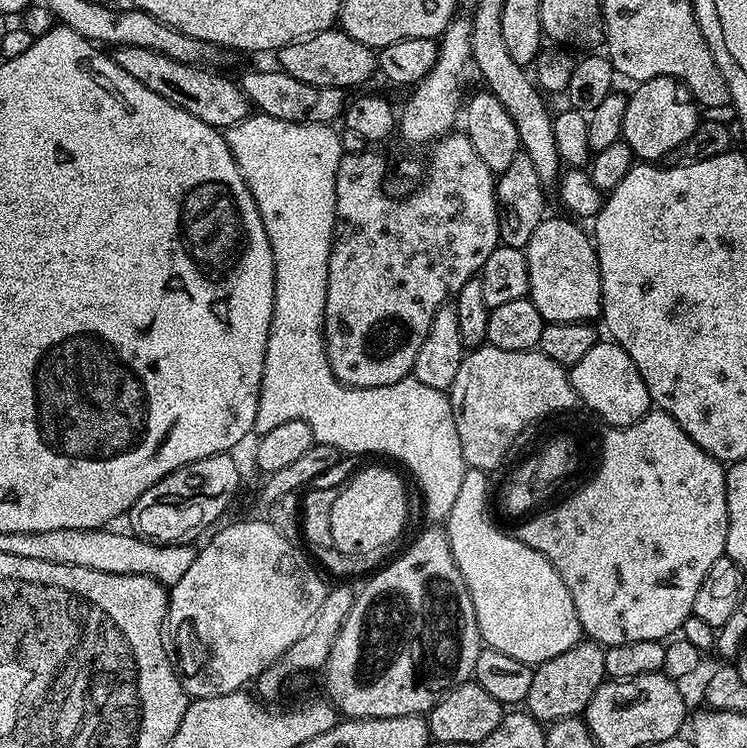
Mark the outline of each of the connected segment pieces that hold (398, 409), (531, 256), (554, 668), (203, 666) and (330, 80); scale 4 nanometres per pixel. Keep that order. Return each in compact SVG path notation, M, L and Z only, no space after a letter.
M250 114L242 122L223 129L224 141L236 159L238 170L252 191L254 202L262 214L266 236L274 254L274 314L270 338L266 344L266 362L256 415L257 433L263 434L282 426L282 422L306 418L312 425L317 444L325 444L344 452L381 452L401 460L416 475L424 491L424 512L429 521L444 522L457 501L466 469L462 446L458 442L458 426L454 426L452 402L447 391L422 386L414 379L399 380L390 386L351 388L336 378L328 361L324 343L324 311L328 289L328 263L332 241L338 231L336 214L336 179L338 166L346 153L340 144L340 132L326 124L282 122L263 114Z
M549 215L530 234L530 242L526 249L528 258L528 290L534 306L538 306L538 314L550 324L586 324L600 316L600 271L593 237L579 228L572 218L563 220L560 216Z
M595 642L574 645L572 649L550 658L533 671L530 694L526 701L527 711L548 722L555 722L565 716L580 716L588 707L590 698L594 698L594 694L604 683L605 670L606 658L601 645Z
M267 519L236 520L233 524L226 525L221 532L214 533L212 541L204 549L201 547L197 551L194 562L190 562L190 570L186 570L186 574L182 574L182 578L178 578L178 582L171 585L168 593L166 636L170 641L171 651L174 653L174 664L178 669L180 681L189 697L201 700L241 691L245 686L251 685L256 676L262 674L262 670L266 670L266 666L270 666L275 660L282 658L282 654L286 654L286 650L290 650L290 646L294 646L294 642L301 636L302 630L306 630L306 626L310 626L310 618L314 618L314 614L318 614L318 606L322 606L329 585L324 584L323 578L312 569L311 562L296 547L297 545L293 541L282 538L282 534L278 534L278 530L274 530L274 526L269 524Z
M329 30L307 36L305 40L295 40L285 48L279 49L279 71L299 78L301 82L310 82L310 86L330 86L351 90L364 84L378 72L378 56L373 49L362 42L350 38L343 30Z

